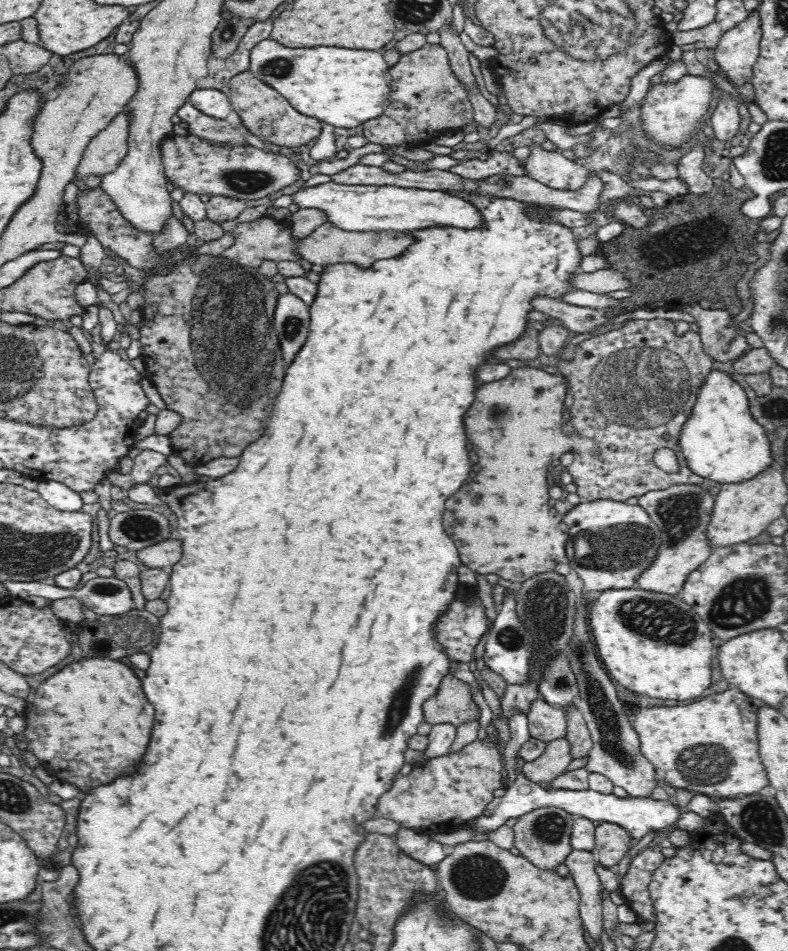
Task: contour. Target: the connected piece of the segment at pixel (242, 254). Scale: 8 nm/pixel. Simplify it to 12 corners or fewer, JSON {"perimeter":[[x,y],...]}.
{"perimeter":[[266,216],[239,223],[224,257],[259,267],[304,259],[372,266],[402,254],[414,238],[352,232],[331,222],[294,240]]}

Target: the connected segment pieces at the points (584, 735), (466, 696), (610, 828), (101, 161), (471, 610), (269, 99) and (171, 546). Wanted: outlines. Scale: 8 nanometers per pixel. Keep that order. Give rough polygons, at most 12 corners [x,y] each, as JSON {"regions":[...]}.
{"regions":[[[566,710],[566,740],[572,759],[588,756],[590,731],[583,714]],[[448,673],[423,704],[432,725],[479,720],[470,684]],[[622,826],[595,829],[599,864],[615,868],[636,839]],[[118,114],[91,139],[76,174],[116,170],[127,154],[130,115]],[[461,585],[439,619],[448,659],[470,662],[489,620]],[[249,71],[229,83],[229,102],[264,143],[314,142],[322,121],[298,113]],[[176,535],[136,551],[148,568],[166,569],[182,559]]]}

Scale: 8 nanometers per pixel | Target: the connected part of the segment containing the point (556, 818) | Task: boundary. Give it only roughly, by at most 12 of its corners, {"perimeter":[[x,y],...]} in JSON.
{"perimeter":[[556,806],[517,818],[514,846],[555,871],[573,851],[574,817]]}

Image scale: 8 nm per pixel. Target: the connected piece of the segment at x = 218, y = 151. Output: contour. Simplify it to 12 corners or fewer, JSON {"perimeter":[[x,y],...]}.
{"perimeter":[[162,141],[174,188],[260,200],[296,180],[284,155]]}

